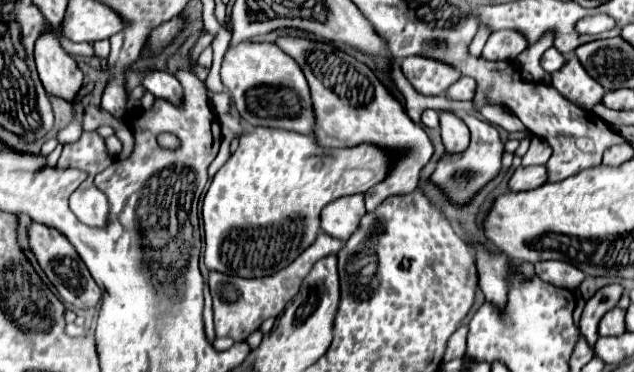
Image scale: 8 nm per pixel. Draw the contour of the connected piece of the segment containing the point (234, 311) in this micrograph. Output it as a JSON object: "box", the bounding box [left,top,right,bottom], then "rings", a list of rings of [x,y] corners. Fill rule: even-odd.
{"box":[209,233,345,341],"rings":[[[319,233],[317,241],[301,253],[291,265],[277,271],[275,275],[261,277],[261,279],[243,279],[243,277],[229,277],[219,271],[209,273],[209,287],[213,297],[213,317],[215,317],[215,333],[217,337],[231,337],[233,341],[245,341],[253,331],[261,327],[261,323],[269,317],[277,317],[285,303],[299,291],[303,277],[311,271],[317,259],[337,253],[345,247],[343,239],[333,239],[325,233]]]}

